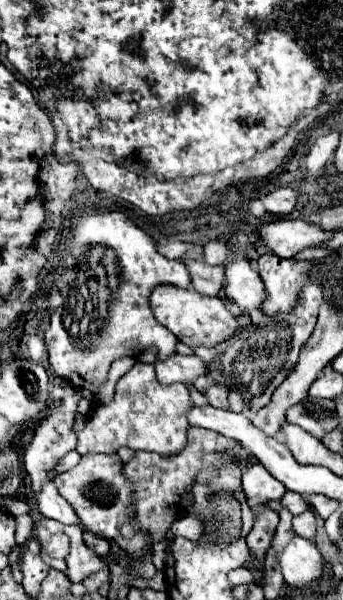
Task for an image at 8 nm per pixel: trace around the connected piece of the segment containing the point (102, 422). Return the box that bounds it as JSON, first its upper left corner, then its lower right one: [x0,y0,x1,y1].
[77,362,195,456]

